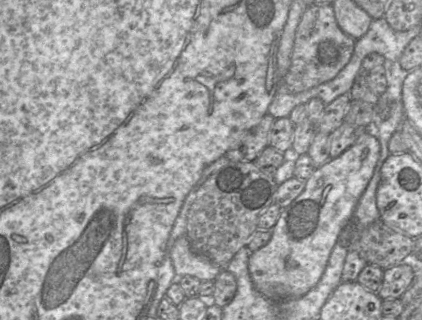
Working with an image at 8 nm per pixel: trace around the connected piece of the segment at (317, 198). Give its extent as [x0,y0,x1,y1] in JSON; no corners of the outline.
[249,132,380,299]

